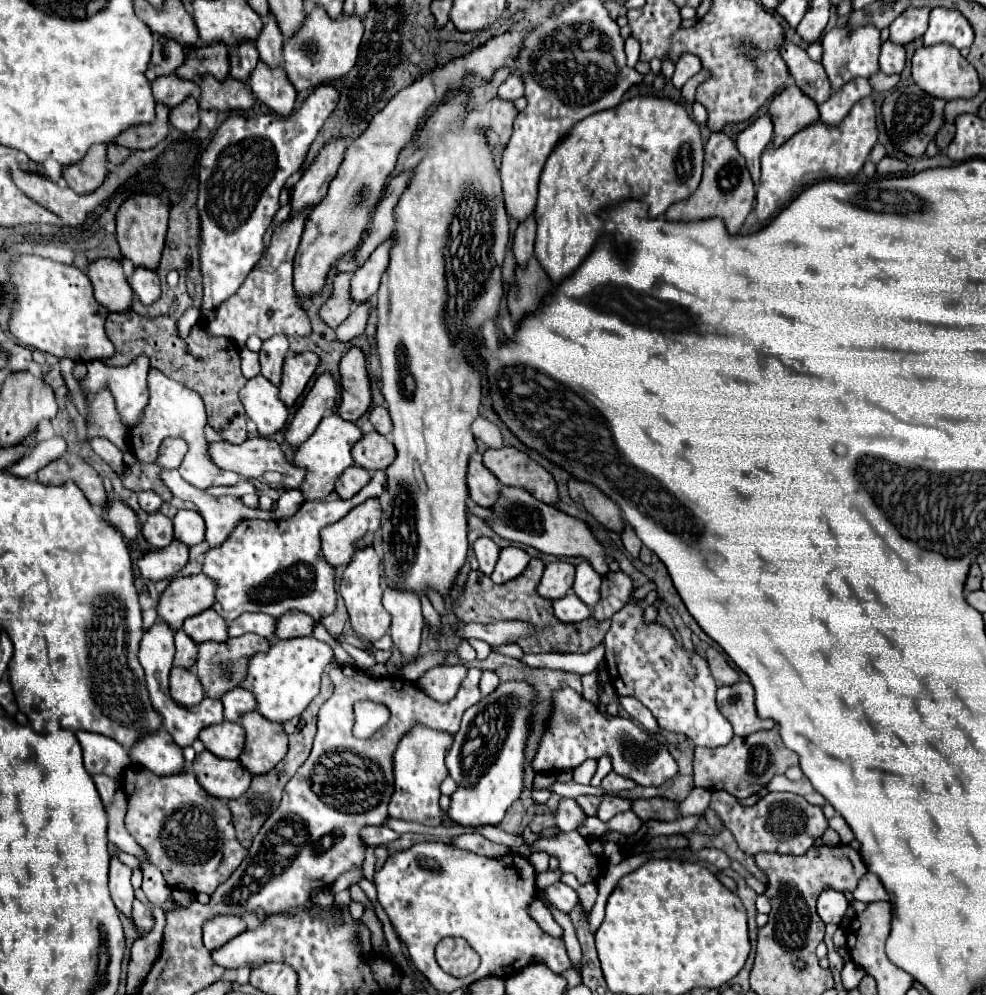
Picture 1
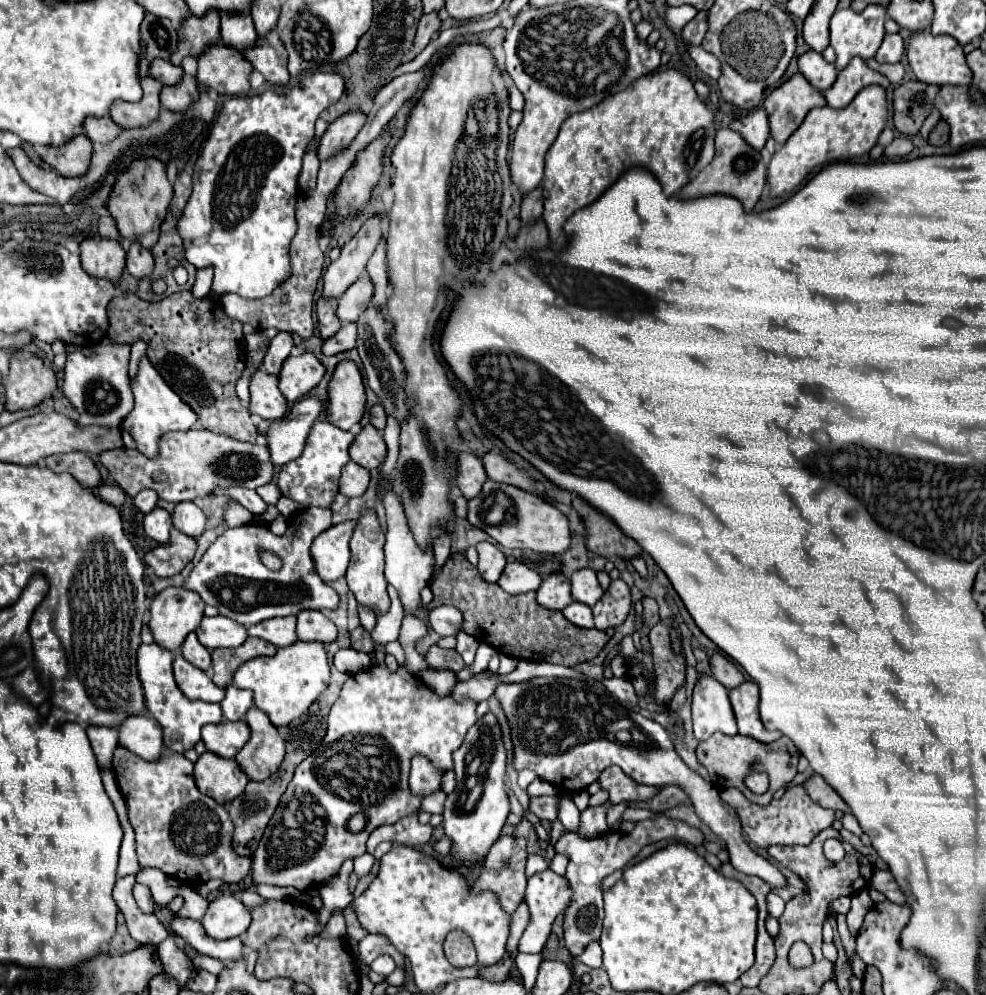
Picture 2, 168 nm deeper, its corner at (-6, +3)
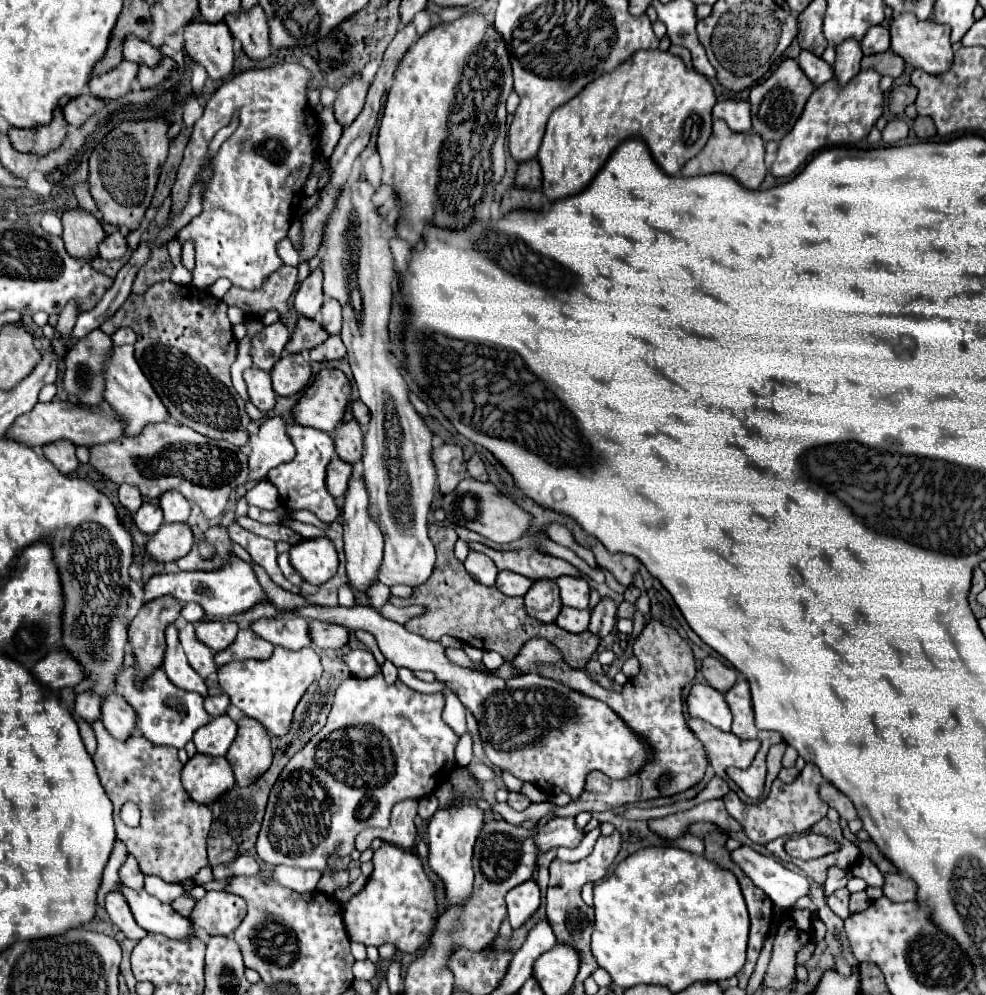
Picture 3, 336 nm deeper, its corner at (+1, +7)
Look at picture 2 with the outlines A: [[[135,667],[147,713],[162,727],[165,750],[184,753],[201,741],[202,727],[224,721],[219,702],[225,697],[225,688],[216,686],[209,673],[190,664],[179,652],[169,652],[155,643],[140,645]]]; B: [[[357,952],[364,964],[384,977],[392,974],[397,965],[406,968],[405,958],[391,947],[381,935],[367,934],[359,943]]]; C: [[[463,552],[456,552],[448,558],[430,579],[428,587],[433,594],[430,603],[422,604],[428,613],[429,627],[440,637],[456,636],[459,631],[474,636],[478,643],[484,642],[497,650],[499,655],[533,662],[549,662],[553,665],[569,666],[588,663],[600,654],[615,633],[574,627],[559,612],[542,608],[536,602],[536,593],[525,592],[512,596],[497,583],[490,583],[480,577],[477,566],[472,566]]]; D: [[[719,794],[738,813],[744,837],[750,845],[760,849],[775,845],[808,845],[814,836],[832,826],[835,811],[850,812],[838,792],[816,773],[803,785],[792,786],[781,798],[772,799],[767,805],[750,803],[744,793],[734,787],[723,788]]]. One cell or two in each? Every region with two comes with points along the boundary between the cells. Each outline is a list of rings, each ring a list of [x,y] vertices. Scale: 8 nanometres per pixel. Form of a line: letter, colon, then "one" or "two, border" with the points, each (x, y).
A: two, border (175, 652), (172, 659), (172, 674), (177, 687), (189, 699), (202, 699), (218, 703)
B: two, border (396, 965), (387, 953), (381, 953), (370, 966)
C: two, border (428, 613), (441, 604), (454, 606), (462, 616), (459, 630)
D: two, border (802, 786), (822, 807), (835, 810)

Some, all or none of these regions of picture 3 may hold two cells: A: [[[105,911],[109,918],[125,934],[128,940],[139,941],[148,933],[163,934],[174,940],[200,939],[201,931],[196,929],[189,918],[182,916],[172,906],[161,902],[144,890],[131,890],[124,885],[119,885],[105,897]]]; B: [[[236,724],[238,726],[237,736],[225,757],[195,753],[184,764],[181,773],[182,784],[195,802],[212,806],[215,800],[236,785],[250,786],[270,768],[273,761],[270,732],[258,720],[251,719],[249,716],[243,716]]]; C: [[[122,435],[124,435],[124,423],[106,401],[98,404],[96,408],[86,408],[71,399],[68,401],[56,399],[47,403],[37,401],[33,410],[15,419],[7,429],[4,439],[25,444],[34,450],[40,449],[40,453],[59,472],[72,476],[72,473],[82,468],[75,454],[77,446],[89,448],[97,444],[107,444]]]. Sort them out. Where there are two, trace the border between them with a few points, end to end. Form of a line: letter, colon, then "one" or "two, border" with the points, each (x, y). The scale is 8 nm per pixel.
A: two, border (115, 889), (122, 894), (127, 902), (135, 922), (147, 933)
B: two, border (225, 757), (232, 769), (236, 784)
C: two, border (76, 446), (67, 439), (59, 439), (42, 445), (39, 448)

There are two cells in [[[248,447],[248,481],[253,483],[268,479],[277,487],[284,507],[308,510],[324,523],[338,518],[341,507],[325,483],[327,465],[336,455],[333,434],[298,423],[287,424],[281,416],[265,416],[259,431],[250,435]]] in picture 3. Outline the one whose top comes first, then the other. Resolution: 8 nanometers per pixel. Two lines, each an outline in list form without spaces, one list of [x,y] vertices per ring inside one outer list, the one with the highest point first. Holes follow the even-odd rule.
[[[281,416],[264,417],[259,431],[248,440],[248,481],[266,479],[268,472],[279,464],[291,462],[296,449],[287,433],[288,424]]]
[[[298,423],[288,424],[287,433],[295,445],[295,456],[291,462],[272,468],[266,479],[277,487],[282,506],[308,510],[324,523],[334,522],[339,516],[341,507],[337,505],[325,483],[327,465],[336,455],[333,434]]]

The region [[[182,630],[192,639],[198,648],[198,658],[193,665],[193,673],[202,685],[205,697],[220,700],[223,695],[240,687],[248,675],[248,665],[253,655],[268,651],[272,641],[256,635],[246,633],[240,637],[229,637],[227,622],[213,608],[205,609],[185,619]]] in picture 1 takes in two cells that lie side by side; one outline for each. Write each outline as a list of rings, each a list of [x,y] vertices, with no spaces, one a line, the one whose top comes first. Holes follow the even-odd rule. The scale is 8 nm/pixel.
[[[213,608],[186,618],[182,630],[196,645],[205,641],[224,642],[229,637],[227,622]]]
[[[256,633],[228,637],[224,642],[205,641],[199,643],[197,645],[198,658],[192,670],[202,685],[205,697],[220,700],[228,691],[240,687],[248,675],[248,665],[252,656],[268,651],[271,644],[271,640],[256,635]]]

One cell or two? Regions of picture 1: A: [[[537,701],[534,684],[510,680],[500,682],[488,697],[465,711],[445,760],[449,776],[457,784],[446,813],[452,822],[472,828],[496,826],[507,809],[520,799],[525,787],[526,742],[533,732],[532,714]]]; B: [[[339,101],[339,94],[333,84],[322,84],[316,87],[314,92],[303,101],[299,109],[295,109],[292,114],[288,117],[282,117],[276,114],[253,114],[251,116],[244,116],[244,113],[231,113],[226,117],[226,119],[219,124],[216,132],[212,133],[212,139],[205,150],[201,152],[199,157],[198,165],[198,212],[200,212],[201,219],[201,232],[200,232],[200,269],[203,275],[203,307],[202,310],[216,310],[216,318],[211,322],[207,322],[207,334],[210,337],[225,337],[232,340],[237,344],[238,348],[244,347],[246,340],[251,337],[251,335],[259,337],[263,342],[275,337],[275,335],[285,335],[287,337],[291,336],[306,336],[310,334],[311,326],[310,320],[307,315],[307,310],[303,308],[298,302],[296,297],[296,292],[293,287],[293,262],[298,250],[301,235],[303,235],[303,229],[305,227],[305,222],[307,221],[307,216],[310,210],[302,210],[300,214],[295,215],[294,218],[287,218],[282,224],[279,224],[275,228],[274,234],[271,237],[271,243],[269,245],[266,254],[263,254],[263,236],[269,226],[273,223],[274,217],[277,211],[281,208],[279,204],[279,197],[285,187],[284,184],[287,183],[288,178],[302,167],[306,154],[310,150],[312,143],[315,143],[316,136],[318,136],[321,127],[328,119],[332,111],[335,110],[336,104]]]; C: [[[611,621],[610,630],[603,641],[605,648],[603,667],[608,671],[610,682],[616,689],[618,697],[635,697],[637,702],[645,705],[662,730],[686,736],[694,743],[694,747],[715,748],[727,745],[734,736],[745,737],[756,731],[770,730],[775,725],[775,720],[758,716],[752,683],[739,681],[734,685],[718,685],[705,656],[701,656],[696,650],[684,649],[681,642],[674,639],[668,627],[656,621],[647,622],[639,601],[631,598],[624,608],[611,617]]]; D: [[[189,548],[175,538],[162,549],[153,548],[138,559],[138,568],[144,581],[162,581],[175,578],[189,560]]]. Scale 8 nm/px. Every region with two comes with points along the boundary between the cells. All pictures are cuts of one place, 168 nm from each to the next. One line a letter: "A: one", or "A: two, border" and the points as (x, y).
A: one
B: two, border (263, 254), (235, 292), (214, 309)
C: two, border (718, 685), (715, 696), (717, 709), (731, 724), (732, 732), (735, 735)
D: one

